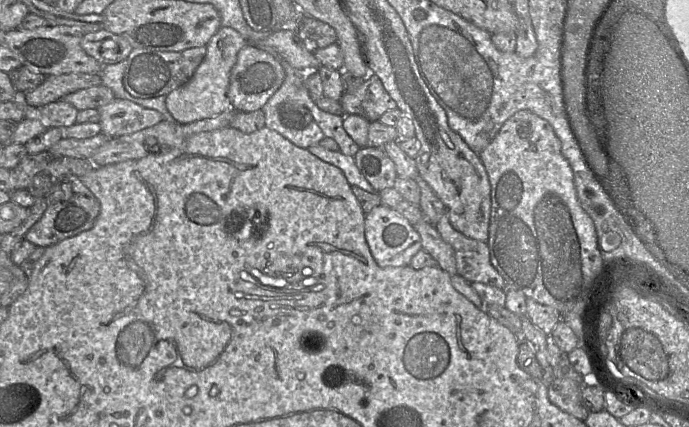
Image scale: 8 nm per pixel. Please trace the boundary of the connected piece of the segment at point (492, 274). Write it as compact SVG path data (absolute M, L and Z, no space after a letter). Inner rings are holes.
M447 210L440 220L435 224L435 227L440 233L442 239L452 246L455 252L457 273L460 276L462 276L469 283L481 282L490 286L504 289L506 291L504 279L491 264L490 251L486 242L468 238L461 232L455 230L450 223Z

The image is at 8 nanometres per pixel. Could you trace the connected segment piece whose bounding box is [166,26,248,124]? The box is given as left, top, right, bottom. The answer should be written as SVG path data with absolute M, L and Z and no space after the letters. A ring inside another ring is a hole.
M221 26L208 42L206 56L192 78L166 96L167 109L177 123L188 124L215 117L231 108L228 97L230 73L239 51L247 44L247 40L239 32L233 28Z

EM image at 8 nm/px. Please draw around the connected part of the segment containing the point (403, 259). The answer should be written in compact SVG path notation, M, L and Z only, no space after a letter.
M384 204L365 216L365 238L381 267L409 266L412 257L422 249L421 237L413 225Z

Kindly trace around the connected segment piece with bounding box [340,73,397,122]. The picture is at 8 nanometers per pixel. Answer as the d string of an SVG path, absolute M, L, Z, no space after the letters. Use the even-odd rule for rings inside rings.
M373 73L353 92L344 92L340 104L344 114L359 115L369 122L378 121L386 111L397 108L380 78Z

